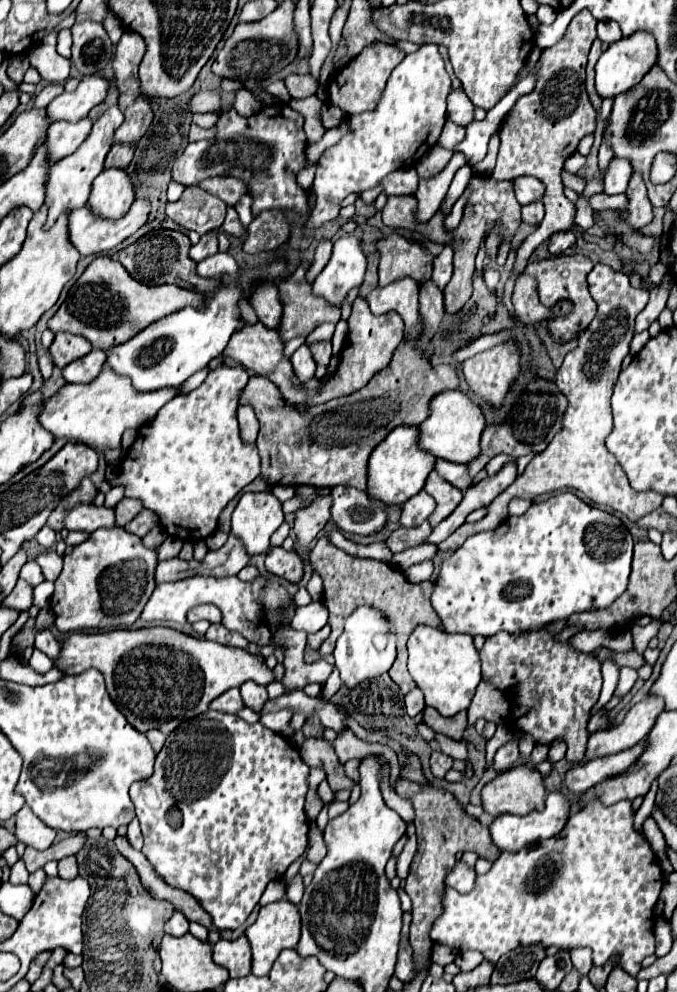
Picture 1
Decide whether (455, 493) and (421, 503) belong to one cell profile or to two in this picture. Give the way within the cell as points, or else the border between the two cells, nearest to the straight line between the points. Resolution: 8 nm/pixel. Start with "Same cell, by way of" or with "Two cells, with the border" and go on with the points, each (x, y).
Two cells, with the border (424, 489), (436, 502), (436, 508), (429, 516), (428, 521)

